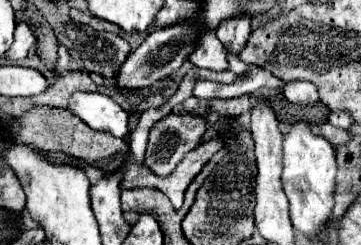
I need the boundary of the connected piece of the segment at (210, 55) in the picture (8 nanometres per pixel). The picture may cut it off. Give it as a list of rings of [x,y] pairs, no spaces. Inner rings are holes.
[[[206,29],[200,35],[198,45],[194,47],[194,51],[190,53],[188,59],[196,67],[204,67],[204,69],[212,69],[212,71],[224,71],[228,67],[226,49],[224,49],[224,45],[220,45],[214,29]]]

